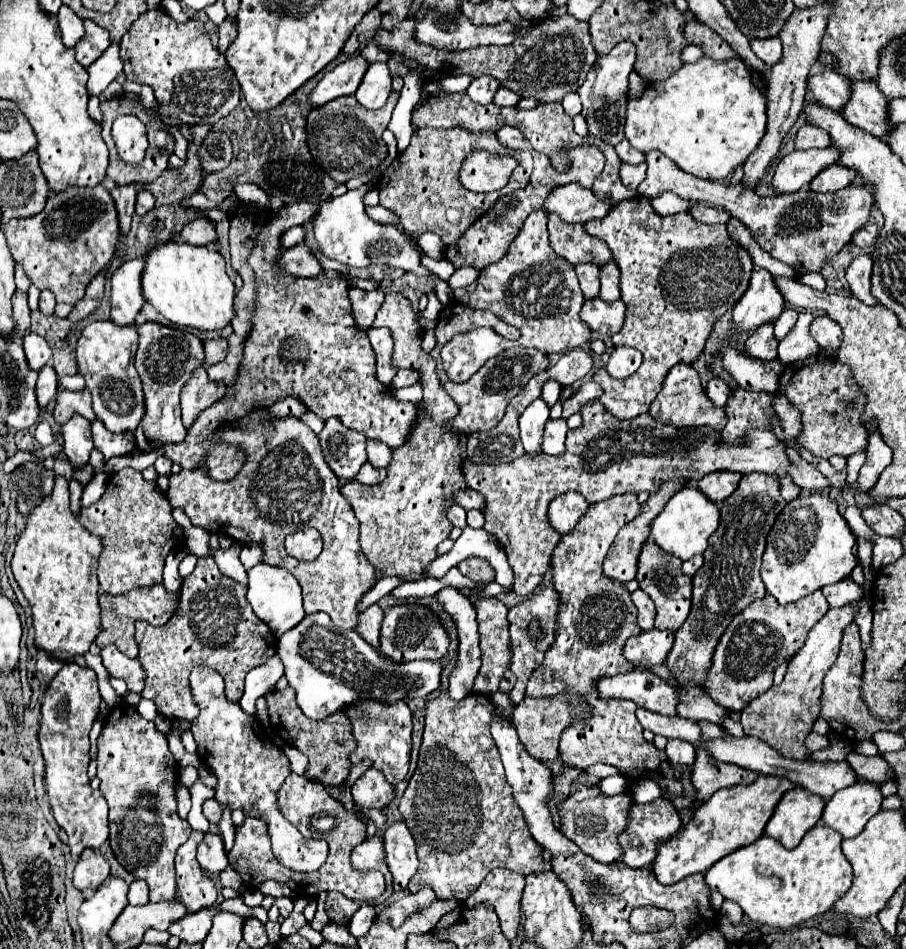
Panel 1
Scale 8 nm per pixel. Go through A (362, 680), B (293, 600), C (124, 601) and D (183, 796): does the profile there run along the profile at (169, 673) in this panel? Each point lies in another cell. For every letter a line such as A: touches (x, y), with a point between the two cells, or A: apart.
A: touches (276, 646)
B: touches (255, 613)
C: touches (152, 624)
D: apart

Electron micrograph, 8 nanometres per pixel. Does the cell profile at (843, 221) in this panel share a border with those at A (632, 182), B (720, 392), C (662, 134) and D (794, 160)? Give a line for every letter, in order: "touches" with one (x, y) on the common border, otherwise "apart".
A: touches (645, 175)
B: apart
C: touches (680, 168)
D: touches (792, 192)

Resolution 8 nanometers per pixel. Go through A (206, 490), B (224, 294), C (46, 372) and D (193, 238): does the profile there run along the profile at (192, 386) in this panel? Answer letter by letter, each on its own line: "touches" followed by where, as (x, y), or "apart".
A: apart
B: apart
C: apart
D: apart

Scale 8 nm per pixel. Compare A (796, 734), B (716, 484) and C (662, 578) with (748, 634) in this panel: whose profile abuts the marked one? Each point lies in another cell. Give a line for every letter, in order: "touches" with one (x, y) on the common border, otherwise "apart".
A: touches (807, 634)
B: apart
C: apart

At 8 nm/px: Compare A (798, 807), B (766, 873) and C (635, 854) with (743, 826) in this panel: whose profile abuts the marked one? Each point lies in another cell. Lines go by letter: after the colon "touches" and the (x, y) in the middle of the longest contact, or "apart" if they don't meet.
A: touches (775, 807)
B: touches (731, 852)
C: touches (664, 842)

